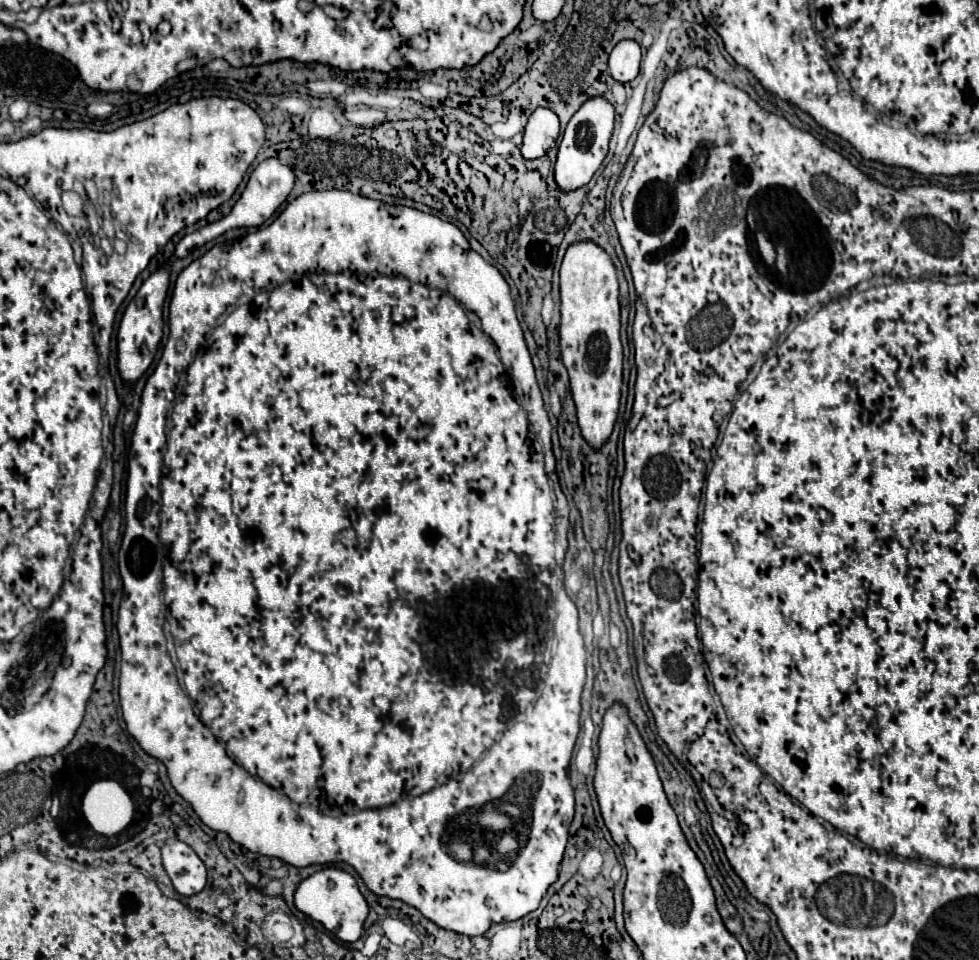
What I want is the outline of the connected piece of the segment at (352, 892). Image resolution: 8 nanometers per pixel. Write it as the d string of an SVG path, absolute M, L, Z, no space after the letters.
M323 868L305 878L295 890L295 906L303 914L321 922L329 932L339 932L343 942L355 942L363 934L363 922L367 918L367 902L357 888L355 878L339 868Z

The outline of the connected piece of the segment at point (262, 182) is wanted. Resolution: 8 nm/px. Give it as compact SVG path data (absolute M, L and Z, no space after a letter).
M267 158L267 160L263 160L263 162L251 172L249 182L247 182L247 188L245 188L245 192L241 194L241 198L237 200L237 204L233 206L233 210L231 210L227 216L223 216L221 220L217 220L217 222L213 222L213 224L207 224L207 226L203 226L203 228L187 234L187 236L177 244L175 256L177 256L177 258L185 258L185 256L191 252L191 248L203 246L203 244L211 242L213 238L225 234L225 232L231 230L231 228L253 228L253 226L261 226L261 224L263 224L265 220L269 220L269 218L275 214L275 210L287 200L287 196L289 196L289 192L293 190L293 186L295 186L295 172L293 172L293 168L289 168L287 164L281 164L277 158Z

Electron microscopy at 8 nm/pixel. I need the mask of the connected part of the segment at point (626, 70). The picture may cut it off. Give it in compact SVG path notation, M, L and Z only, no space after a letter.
M623 40L609 54L609 74L617 82L631 82L639 74L639 62L641 62L639 44L633 40Z

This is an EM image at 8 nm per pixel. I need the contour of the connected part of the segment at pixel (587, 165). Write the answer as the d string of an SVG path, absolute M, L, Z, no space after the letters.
M603 98L587 100L569 120L563 140L559 144L557 162L555 162L555 182L561 192L573 192L577 188L583 188L589 184L597 168L603 164L607 150L609 150L609 138L613 132L615 122L615 110L609 102Z

